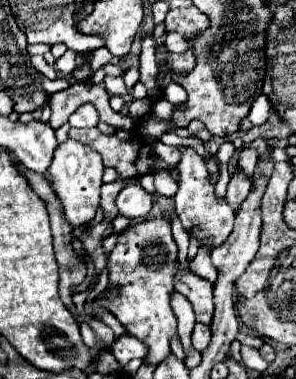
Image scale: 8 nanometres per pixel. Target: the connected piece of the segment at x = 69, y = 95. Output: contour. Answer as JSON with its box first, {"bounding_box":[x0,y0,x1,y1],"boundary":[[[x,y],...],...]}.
{"bounding_box":[48,81,134,131],"boundary":[[[92,81],[74,83],[72,87],[52,95],[52,99],[50,99],[52,115],[50,115],[48,123],[54,129],[58,129],[70,119],[72,111],[76,111],[84,103],[92,103],[96,107],[98,115],[100,115],[100,121],[104,121],[108,125],[114,125],[116,129],[122,127],[126,131],[132,131],[134,129],[134,119],[132,117],[124,117],[124,115],[112,111],[108,101],[110,101],[110,95],[108,95],[108,91],[104,87],[94,87]]]}

